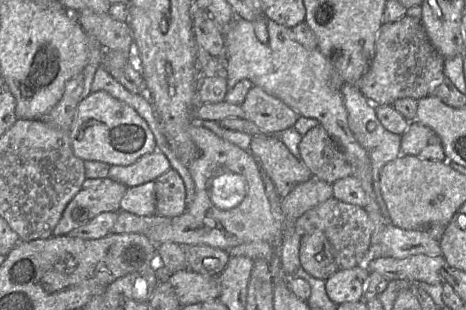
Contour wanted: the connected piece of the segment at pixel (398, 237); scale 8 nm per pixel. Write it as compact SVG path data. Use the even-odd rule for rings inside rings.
M385 223L380 242L370 243L367 260L382 257L403 259L418 254L441 256L440 241L425 231L406 230Z

